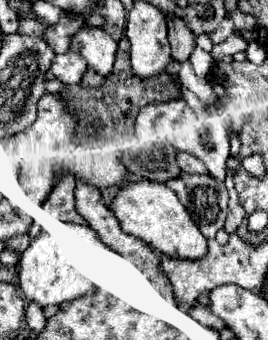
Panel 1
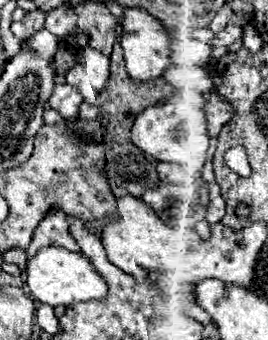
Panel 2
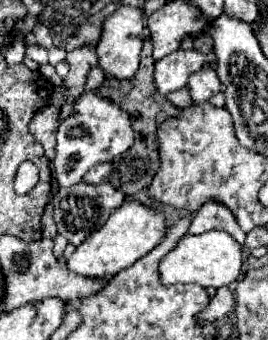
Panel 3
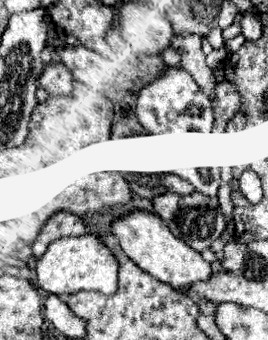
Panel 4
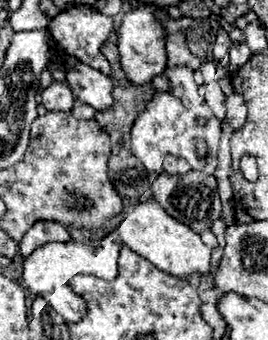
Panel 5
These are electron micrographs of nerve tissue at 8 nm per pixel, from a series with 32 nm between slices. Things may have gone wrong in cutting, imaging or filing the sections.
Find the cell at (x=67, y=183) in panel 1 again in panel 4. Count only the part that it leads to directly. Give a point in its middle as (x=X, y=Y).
(x=62, y=224)

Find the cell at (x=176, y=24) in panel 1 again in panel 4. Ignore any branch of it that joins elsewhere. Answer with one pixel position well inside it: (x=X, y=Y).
(x=193, y=61)

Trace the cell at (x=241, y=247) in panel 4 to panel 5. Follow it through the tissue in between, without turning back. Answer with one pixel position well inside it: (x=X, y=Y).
(x=250, y=265)

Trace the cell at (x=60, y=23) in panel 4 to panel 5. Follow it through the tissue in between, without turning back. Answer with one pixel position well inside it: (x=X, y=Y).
(x=81, y=30)

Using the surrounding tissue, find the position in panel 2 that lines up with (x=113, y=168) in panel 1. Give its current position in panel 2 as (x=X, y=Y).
(x=99, y=197)

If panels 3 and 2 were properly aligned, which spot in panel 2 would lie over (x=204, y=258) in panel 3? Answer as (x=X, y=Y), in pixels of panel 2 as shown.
(x=65, y=275)

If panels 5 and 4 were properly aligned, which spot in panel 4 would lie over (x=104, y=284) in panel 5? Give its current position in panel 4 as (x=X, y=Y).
(x=106, y=301)

